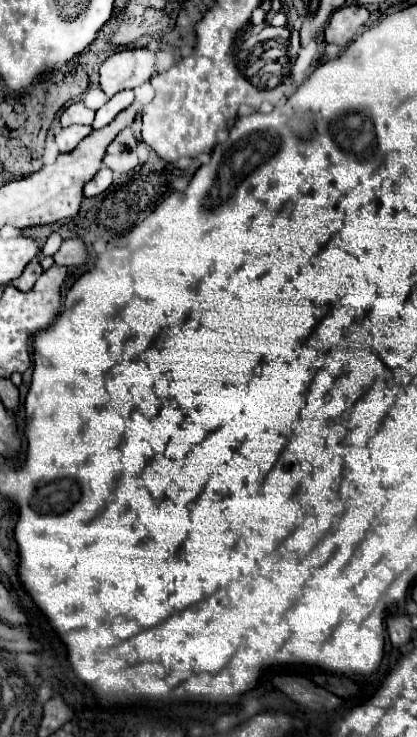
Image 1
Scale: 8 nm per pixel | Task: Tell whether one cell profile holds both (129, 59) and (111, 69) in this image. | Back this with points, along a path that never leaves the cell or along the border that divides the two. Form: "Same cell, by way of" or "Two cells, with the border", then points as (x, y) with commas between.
Same cell, by way of (120, 68)

